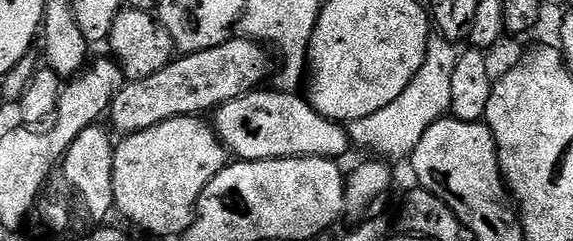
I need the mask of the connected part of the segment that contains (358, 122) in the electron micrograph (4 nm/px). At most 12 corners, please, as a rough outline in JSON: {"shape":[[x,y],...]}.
{"shape":[[432,34],[405,93],[350,124],[352,144],[406,160],[451,110],[460,52]]}

